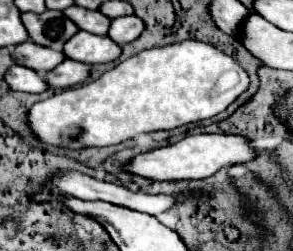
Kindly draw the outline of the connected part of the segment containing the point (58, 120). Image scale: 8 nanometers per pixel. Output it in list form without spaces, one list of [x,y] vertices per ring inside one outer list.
[[[181,41],[179,45],[165,45],[137,53],[135,57],[125,59],[87,85],[65,89],[45,101],[35,103],[27,111],[27,125],[41,143],[53,147],[85,149],[117,145],[139,133],[169,131],[187,123],[209,119],[227,109],[247,89],[247,85],[247,73],[243,73],[243,69],[239,69],[239,65],[231,61],[231,57],[219,53],[219,49],[215,49],[213,45],[199,45],[199,41]]]

